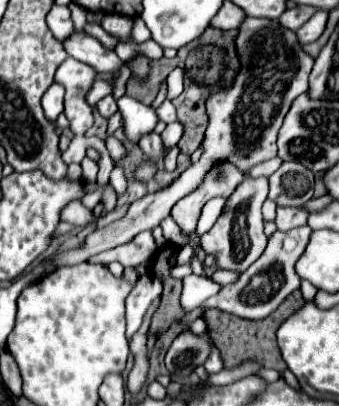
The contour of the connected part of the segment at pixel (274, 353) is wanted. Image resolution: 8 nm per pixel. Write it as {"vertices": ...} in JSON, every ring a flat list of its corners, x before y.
{"vertices":[[294,290,282,304,278,310,274,310,268,318,262,318,262,320,244,320,244,318,236,318,232,314,226,314,222,310,216,310,216,308,208,308,202,312,202,318,208,326,208,334,210,338,216,342,216,346,222,350,222,358,224,358,224,364,226,368,232,368,236,364,240,364,244,358,258,358,264,368,276,368,278,372,286,370,286,362,282,360,282,354,280,354,280,348,276,344,276,330,280,328,280,324,286,320,286,316,290,316,294,310,298,310,302,306,304,298,300,294,300,290]]}

